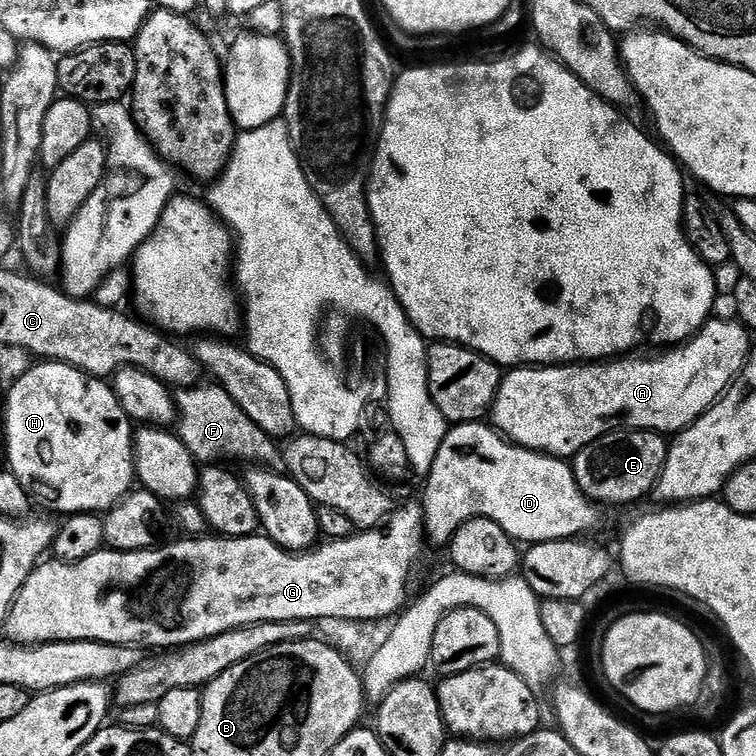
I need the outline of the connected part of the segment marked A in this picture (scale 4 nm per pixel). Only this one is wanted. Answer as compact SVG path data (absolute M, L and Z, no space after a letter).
M732 318L716 319L709 319L692 339L683 341L682 346L661 351L664 353L653 360L612 358L607 362L513 368L501 379L500 389L492 404L491 423L511 443L528 448L531 452L542 452L546 456L557 458L575 458L581 450L590 446L590 442L603 438L607 432L619 429L623 420L629 420L632 423L629 425L636 430L651 430L661 434L678 433L706 410L710 410L710 406L727 392L748 360L749 329Z

